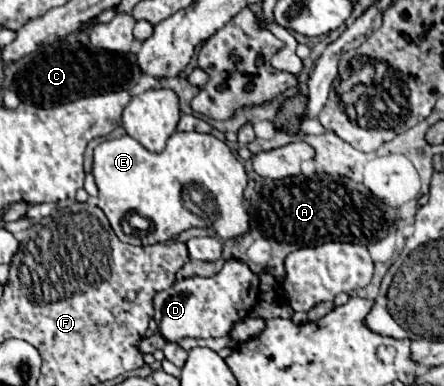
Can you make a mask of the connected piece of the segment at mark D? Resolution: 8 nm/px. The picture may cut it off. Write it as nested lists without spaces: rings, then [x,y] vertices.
[[[229,258],[215,276],[183,278],[173,282],[167,290],[161,290],[155,296],[155,322],[169,342],[179,342],[181,338],[219,338],[227,336],[231,328],[251,312],[257,300],[257,274],[251,272],[243,260]]]

